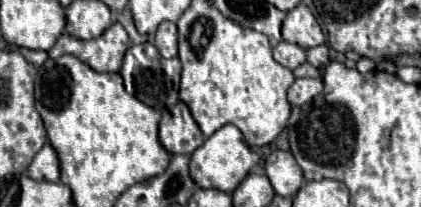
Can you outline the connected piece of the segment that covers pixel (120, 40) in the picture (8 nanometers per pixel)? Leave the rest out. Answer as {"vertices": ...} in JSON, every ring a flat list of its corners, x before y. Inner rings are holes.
{"vertices":[[113,23,101,37,89,41,81,41,63,33,47,53,51,59,71,53,99,73,115,73,119,71,123,55,129,47,131,47,129,35,119,23]]}

